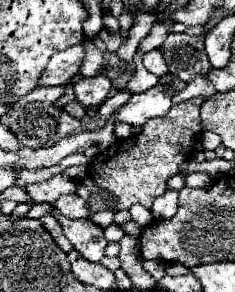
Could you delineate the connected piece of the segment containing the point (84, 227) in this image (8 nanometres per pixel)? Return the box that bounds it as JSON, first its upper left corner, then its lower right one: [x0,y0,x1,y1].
[51,209,107,261]

